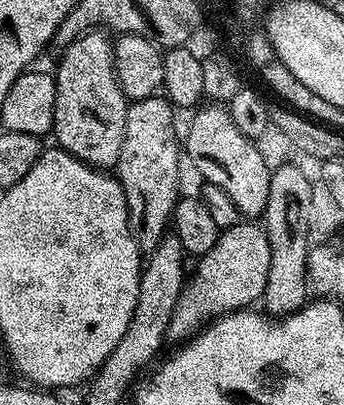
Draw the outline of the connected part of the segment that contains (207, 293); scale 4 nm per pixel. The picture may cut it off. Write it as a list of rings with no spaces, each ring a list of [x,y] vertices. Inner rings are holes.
[[[240,222],[222,229],[217,242],[205,255],[198,257],[195,273],[190,273],[189,279],[183,285],[183,291],[177,298],[172,317],[169,318],[166,339],[174,342],[186,342],[204,327],[208,322],[227,315],[228,312],[238,312],[252,307],[254,302],[262,301],[265,282],[269,278],[271,251],[267,241],[267,233],[258,223]]]

